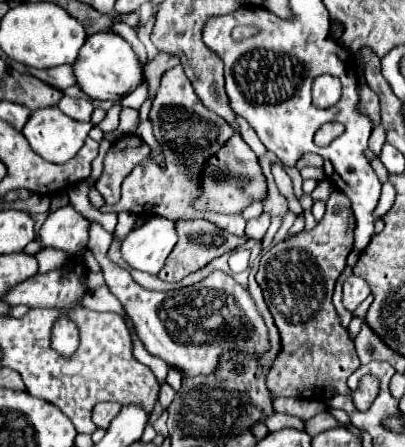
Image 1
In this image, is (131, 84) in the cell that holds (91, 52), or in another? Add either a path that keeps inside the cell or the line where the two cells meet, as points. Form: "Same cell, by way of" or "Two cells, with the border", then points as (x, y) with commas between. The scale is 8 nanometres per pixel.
Same cell, by way of (104, 60)

